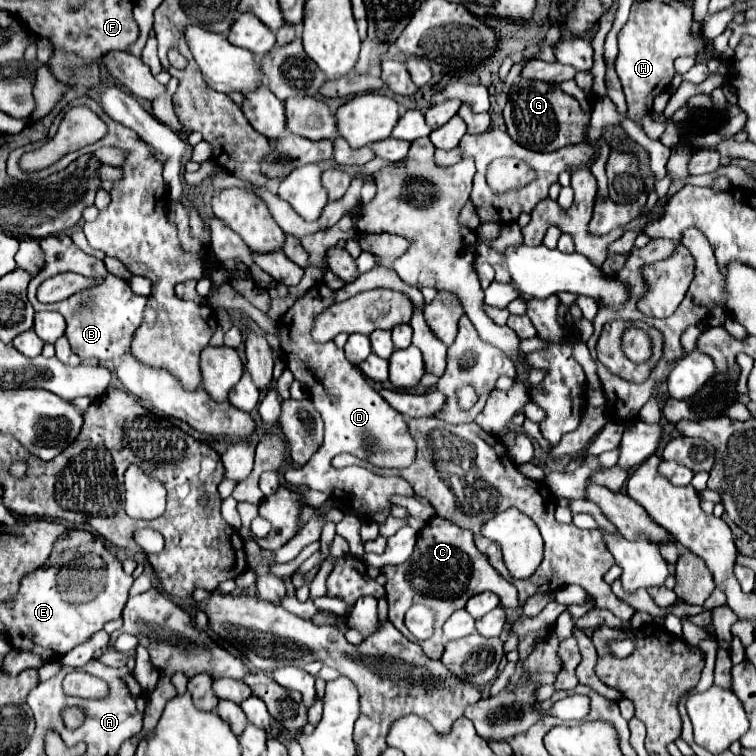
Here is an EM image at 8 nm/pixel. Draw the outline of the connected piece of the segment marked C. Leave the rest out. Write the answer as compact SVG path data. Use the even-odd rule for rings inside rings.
M432 517L430 521L426 521L426 525L418 531L418 541L416 541L414 553L408 561L404 561L402 565L384 565L380 569L380 573L384 573L388 579L386 593L388 593L388 605L390 605L390 611L388 611L390 623L402 635L406 635L410 641L420 643L422 651L432 659L440 659L442 651L444 651L444 633L442 633L444 621L456 609L462 609L472 595L482 593L482 591L492 591L498 595L504 609L520 607L516 587L492 569L488 559L476 549L472 533L466 529L460 529L458 525L454 525L452 521L448 521L444 517ZM414 603L424 603L426 607L430 607L436 613L434 635L426 641L418 641L404 627L404 613Z

